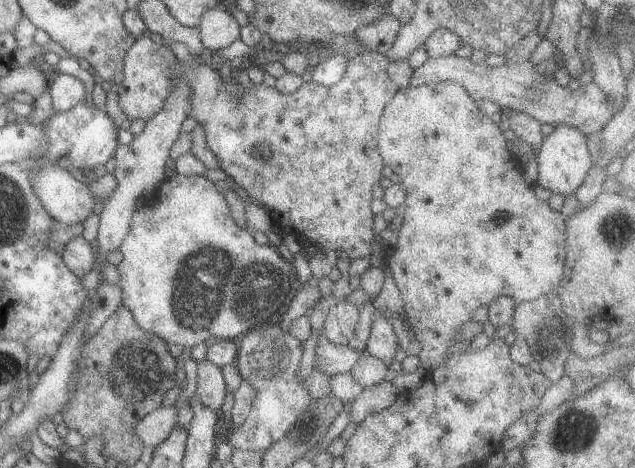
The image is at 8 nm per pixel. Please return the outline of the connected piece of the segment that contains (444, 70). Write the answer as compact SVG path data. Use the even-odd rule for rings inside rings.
M454 53L436 58L427 57L420 66L412 70L408 86L446 81L458 83L474 100L492 101L500 110L509 109L527 114L540 124L555 126L562 123L578 129L585 136L600 130L617 112L617 108L607 99L607 94L602 92L594 81L580 85L575 90L570 90L567 86L560 87L553 79L542 78L530 61L510 64L505 62L500 66L491 67L484 62L472 63L468 57L459 57Z

